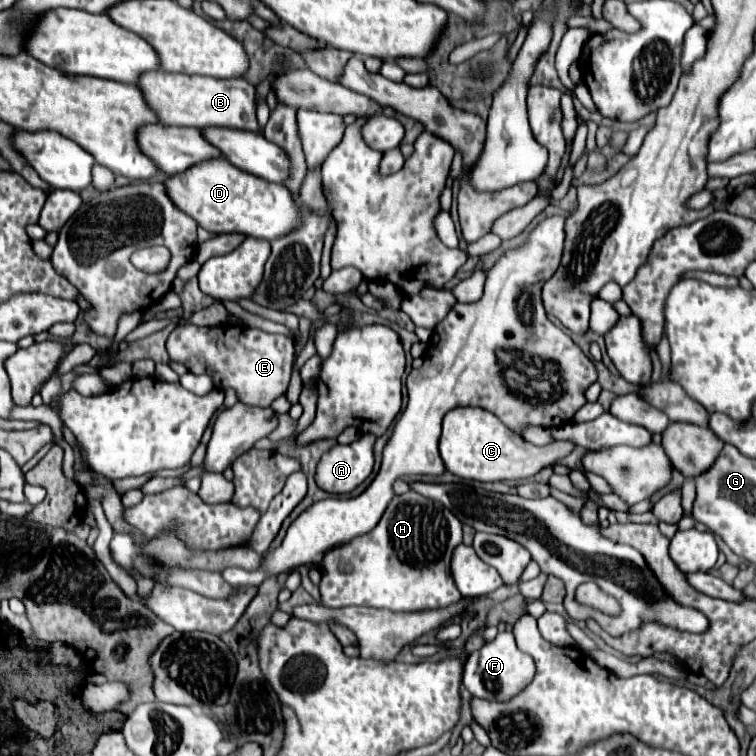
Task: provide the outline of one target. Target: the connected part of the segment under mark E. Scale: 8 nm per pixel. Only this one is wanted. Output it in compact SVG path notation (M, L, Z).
M196 324L176 326L166 342L172 360L186 364L190 372L208 374L216 388L234 388L238 400L250 406L270 406L282 396L290 384L290 370L294 362L294 340L282 334L268 334L258 328L232 328L230 324L202 328Z

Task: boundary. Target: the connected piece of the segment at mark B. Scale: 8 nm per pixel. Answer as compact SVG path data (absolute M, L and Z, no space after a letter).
M150 72L142 76L140 88L150 106L162 116L166 126L196 126L196 128L238 128L262 132L256 118L256 88L242 80L218 80L208 76L188 76L170 72Z

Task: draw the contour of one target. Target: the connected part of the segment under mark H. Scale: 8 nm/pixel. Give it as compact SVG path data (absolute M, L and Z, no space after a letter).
M412 490L394 496L374 530L324 556L320 580L322 604L330 608L374 606L390 612L422 612L456 604L462 594L452 580L450 560L460 542L462 522L446 506Z

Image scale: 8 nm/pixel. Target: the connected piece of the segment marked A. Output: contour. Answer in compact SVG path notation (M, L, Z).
M362 434L352 444L336 444L322 454L316 482L330 494L348 494L362 484L374 468L374 434Z

